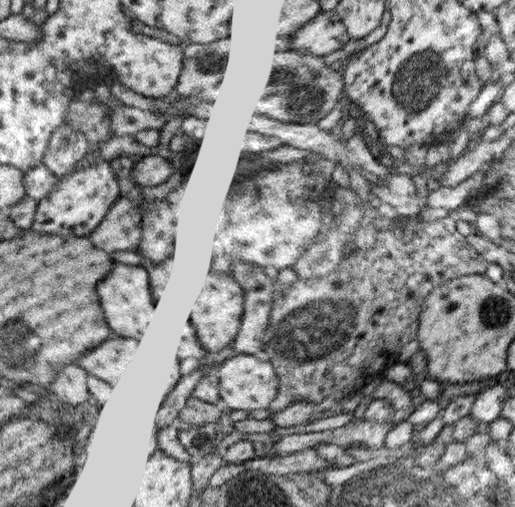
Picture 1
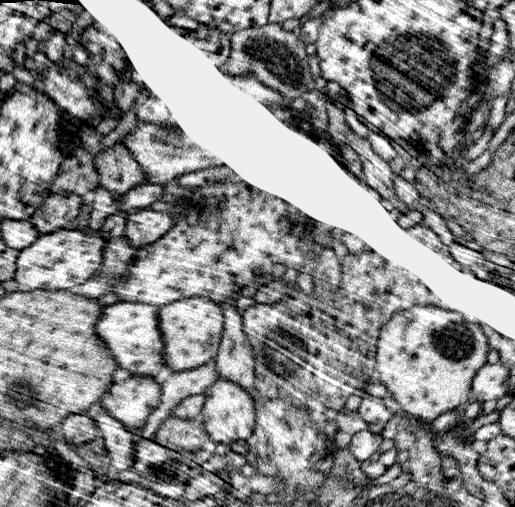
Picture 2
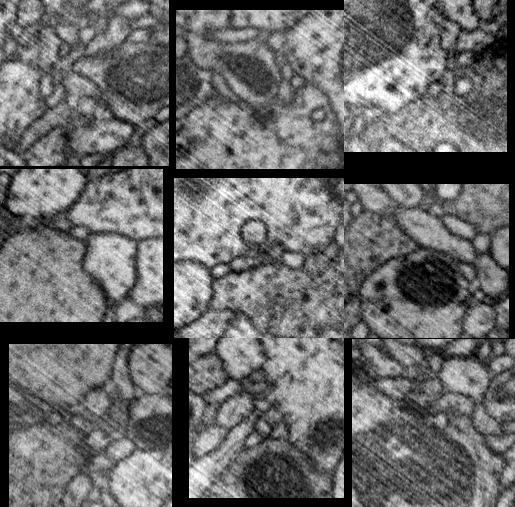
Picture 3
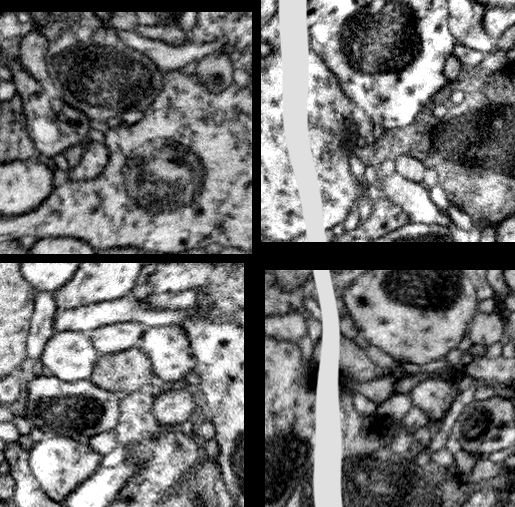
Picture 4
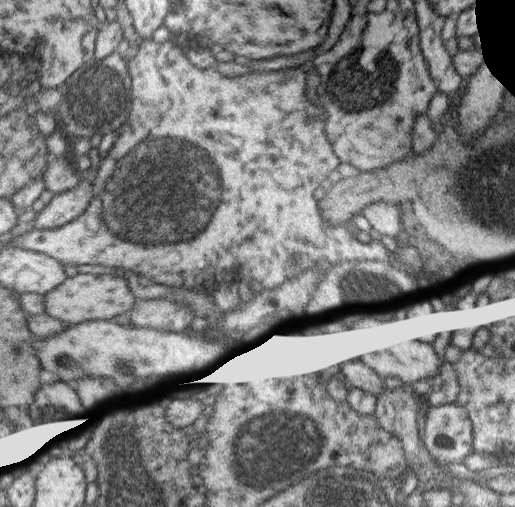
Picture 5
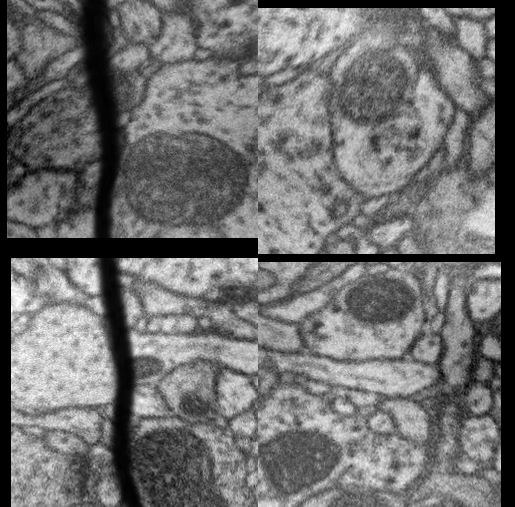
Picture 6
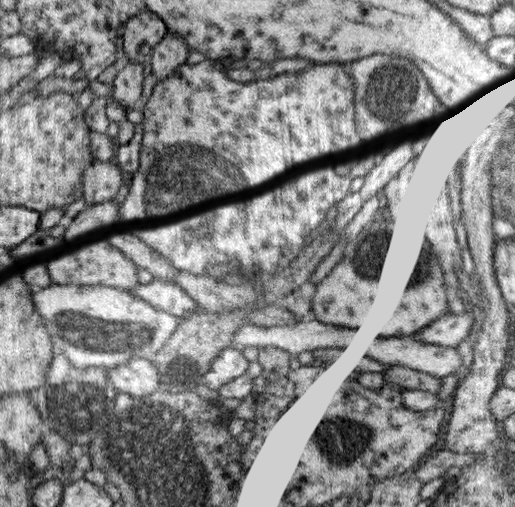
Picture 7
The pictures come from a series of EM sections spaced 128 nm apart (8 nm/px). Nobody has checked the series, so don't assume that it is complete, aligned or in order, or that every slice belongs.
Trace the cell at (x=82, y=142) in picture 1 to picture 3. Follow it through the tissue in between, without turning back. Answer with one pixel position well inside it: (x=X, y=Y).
(x=50, y=152)

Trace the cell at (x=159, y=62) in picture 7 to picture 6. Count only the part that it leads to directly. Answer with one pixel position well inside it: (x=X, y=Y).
(x=175, y=45)

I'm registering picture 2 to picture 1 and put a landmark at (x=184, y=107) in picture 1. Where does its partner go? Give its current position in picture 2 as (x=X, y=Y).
(x=201, y=156)

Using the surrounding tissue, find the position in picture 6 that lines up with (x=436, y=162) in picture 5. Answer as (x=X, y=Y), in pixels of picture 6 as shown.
(x=452, y=166)

